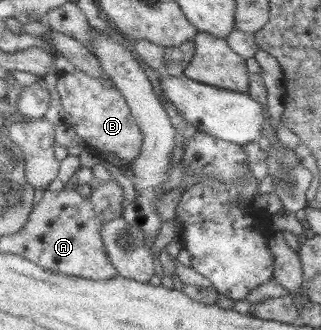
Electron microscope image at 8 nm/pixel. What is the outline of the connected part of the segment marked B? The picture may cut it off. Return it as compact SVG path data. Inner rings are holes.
M75 68L71 73L58 75L56 88L63 106L64 123L73 127L88 147L96 149L99 155L113 153L124 163L134 163L140 154L142 133L128 103L111 80L89 77Z

